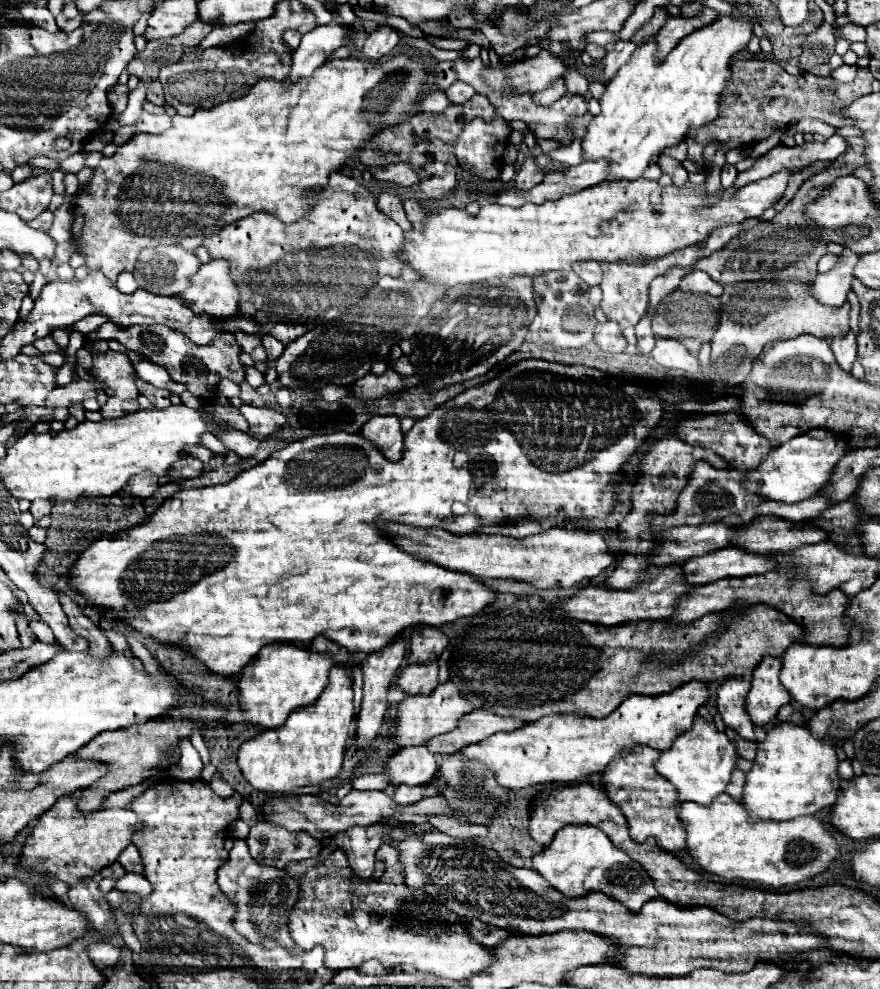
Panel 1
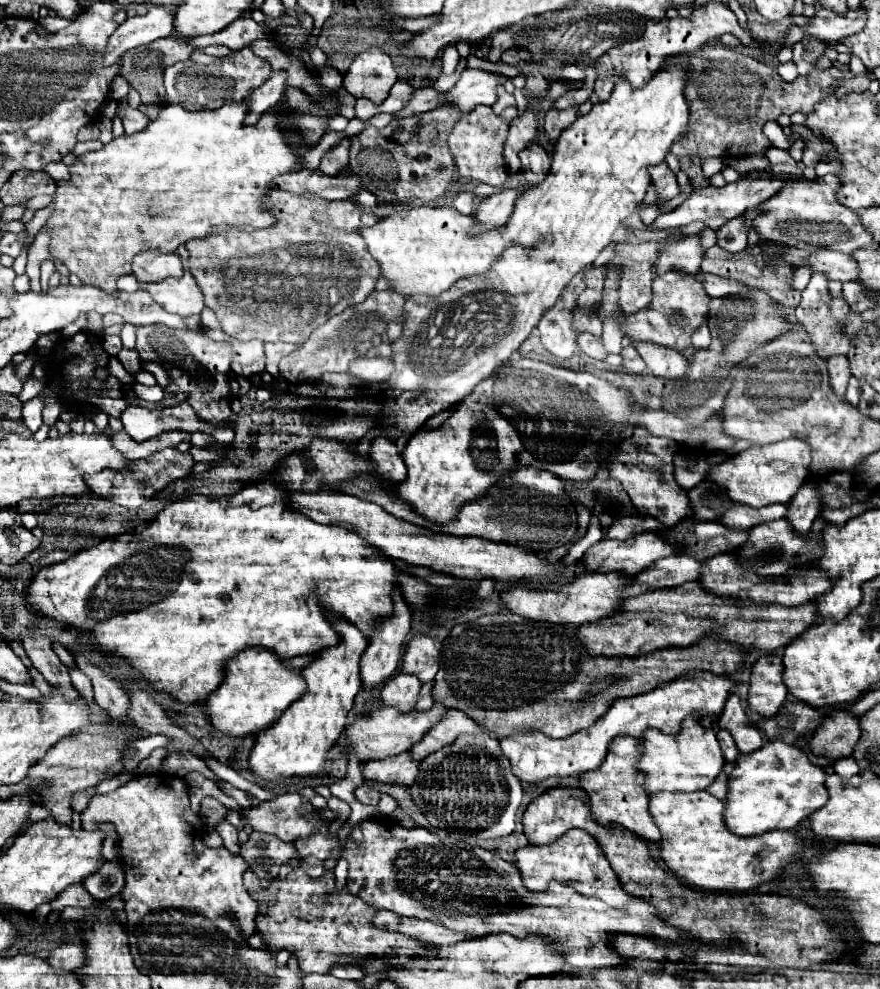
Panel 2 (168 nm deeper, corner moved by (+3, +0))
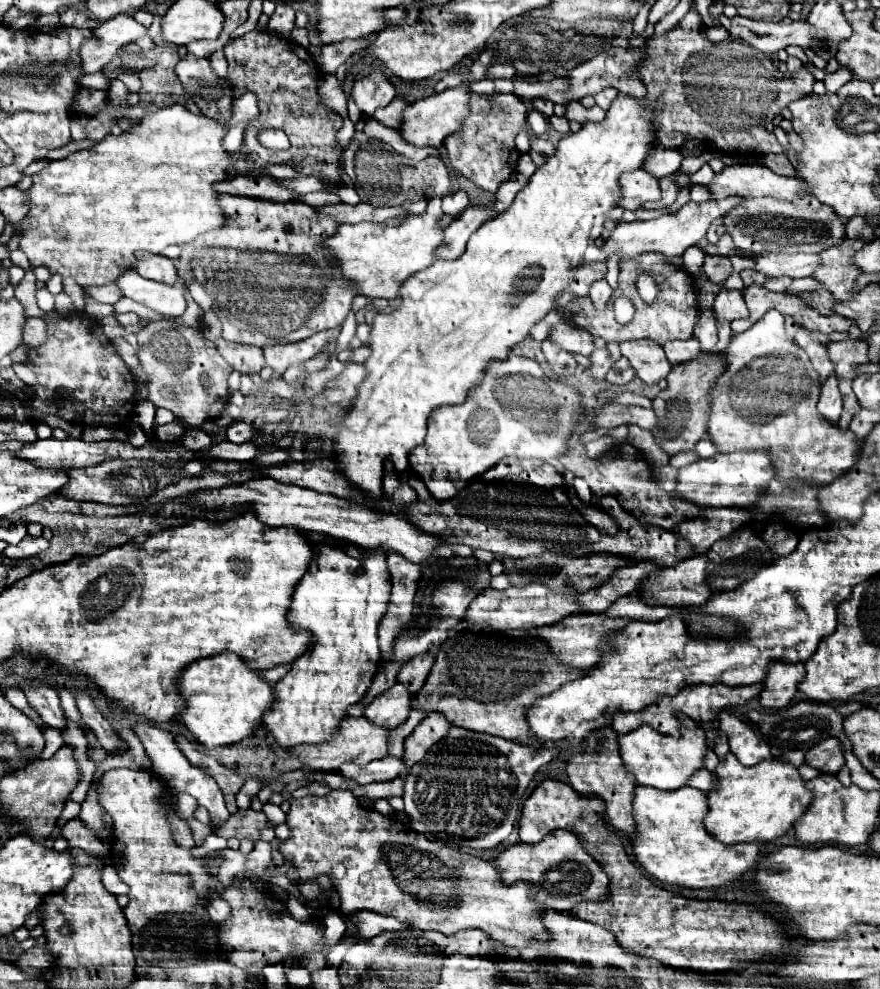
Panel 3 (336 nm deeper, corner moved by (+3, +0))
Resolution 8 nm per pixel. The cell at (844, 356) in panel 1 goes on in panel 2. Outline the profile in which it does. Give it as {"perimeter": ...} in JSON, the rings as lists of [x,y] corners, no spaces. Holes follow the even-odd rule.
{"perimeter":[[[833,357],[827,361],[827,371],[829,371],[829,385],[833,387],[833,391],[843,397],[845,395],[845,387],[849,381],[849,363],[845,363],[845,357]]]}

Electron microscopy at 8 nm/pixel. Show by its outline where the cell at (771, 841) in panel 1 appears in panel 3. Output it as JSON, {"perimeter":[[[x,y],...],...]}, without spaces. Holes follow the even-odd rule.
{"perimeter":[[[637,787],[633,799],[633,817],[637,821],[635,857],[637,861],[663,883],[709,889],[723,887],[749,871],[761,851],[761,841],[725,845],[705,829],[703,821],[709,813],[707,793],[695,787],[681,787],[681,791],[653,791],[653,787]]]}

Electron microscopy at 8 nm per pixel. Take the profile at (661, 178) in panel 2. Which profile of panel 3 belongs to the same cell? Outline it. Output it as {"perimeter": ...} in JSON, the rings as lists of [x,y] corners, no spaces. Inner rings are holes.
{"perimeter":[[[639,167],[629,175],[621,175],[623,195],[619,199],[619,207],[623,209],[639,209],[645,201],[659,201],[661,187],[659,179],[653,177],[649,171]]]}

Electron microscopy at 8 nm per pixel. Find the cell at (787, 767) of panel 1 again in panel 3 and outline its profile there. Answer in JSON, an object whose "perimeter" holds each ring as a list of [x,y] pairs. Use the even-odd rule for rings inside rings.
{"perimeter":[[[729,753],[715,769],[717,787],[709,793],[709,813],[705,817],[707,831],[721,843],[751,843],[771,841],[785,835],[793,823],[809,809],[813,793],[805,787],[799,769],[781,759],[761,761],[745,767]]]}

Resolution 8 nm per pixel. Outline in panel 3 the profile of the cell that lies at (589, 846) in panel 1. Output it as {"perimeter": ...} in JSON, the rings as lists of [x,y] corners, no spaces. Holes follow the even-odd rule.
{"perimeter":[[[555,829],[539,843],[515,843],[507,847],[497,859],[501,881],[513,885],[515,881],[531,883],[533,897],[555,911],[569,911],[581,901],[599,901],[609,897],[609,877],[601,865],[583,849],[581,839],[567,829]]]}

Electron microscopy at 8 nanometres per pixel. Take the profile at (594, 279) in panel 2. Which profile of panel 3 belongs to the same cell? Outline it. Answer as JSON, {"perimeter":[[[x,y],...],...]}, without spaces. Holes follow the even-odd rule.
{"perimeter":[[[605,279],[591,283],[591,295],[589,295],[589,297],[591,297],[591,301],[593,301],[593,305],[595,305],[597,309],[607,307],[607,303],[609,303],[609,299],[611,299],[611,293],[613,293],[613,289],[609,287],[609,283],[607,283]]]}

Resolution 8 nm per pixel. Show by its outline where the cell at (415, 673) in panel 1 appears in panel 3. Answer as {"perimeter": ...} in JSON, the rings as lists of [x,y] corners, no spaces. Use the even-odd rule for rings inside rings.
{"perimeter":[[[395,683],[391,689],[377,695],[365,707],[365,717],[369,717],[373,723],[393,729],[407,719],[411,703],[413,703],[413,693],[409,693],[403,683]]]}

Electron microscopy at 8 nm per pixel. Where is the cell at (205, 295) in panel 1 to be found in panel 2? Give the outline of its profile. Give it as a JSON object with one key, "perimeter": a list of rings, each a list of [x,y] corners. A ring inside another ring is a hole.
{"perimeter":[[[185,271],[179,279],[167,277],[157,283],[141,283],[141,287],[169,313],[189,317],[199,315],[205,309],[201,291],[189,271]]]}

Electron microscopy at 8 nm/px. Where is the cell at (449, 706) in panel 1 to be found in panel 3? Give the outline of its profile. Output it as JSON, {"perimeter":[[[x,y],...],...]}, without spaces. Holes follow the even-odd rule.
{"perimeter":[[[347,717],[343,719],[343,723],[339,725],[339,731],[333,735],[333,739],[329,743],[321,743],[321,745],[301,745],[301,747],[293,747],[293,755],[299,755],[303,759],[303,763],[311,769],[323,769],[323,771],[337,771],[343,763],[357,763],[357,765],[367,765],[373,759],[381,759],[387,755],[389,749],[389,737],[391,731],[371,723],[367,717]]]}

